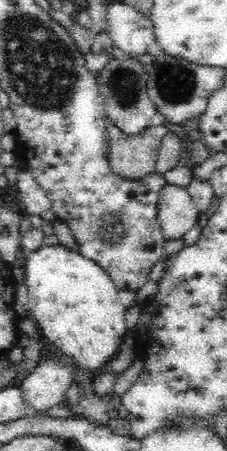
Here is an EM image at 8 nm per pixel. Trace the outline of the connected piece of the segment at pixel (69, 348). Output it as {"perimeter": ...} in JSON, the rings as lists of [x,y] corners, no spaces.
{"perimeter":[[[61,243],[43,244],[37,249],[28,251],[24,269],[30,317],[36,322],[41,335],[77,361],[80,369],[85,370],[92,377],[97,375],[101,367],[118,353],[127,331],[126,308],[121,304],[117,294],[119,289],[112,277],[96,261],[85,257],[85,254],[79,251],[67,249]]]}

